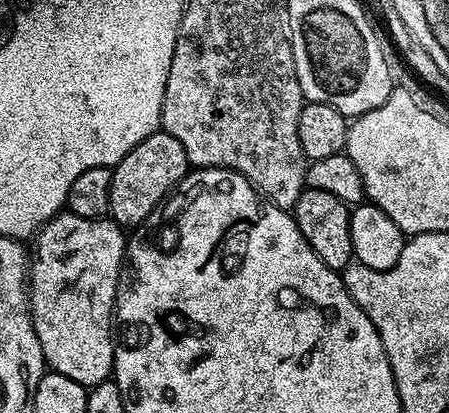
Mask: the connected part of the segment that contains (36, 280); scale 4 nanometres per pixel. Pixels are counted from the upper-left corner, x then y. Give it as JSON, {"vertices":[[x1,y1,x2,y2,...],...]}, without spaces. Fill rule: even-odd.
{"vertices":[[60,212,49,219,37,235,39,251,29,258,29,305,31,323,41,344,43,361,54,373,69,376,88,388,108,381,115,369,113,315,119,275,123,273,128,235,110,217,86,218]]}

